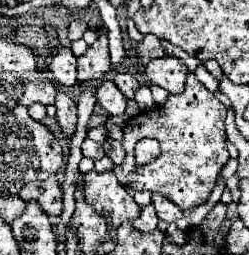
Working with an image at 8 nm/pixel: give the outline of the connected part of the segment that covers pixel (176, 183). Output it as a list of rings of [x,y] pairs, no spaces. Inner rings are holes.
[[[189,73],[185,91],[181,95],[169,95],[163,105],[139,113],[125,123],[121,145],[127,155],[125,161],[115,167],[117,179],[123,185],[133,183],[135,191],[161,193],[181,209],[191,209],[205,203],[205,199],[215,187],[221,167],[229,161],[225,115],[227,107],[197,81],[195,73]],[[143,137],[157,139],[163,147],[163,153],[153,163],[135,167],[135,143]]]

